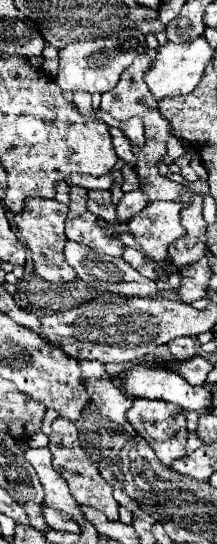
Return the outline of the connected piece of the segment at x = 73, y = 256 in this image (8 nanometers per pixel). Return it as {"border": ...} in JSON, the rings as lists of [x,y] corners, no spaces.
{"border":[[[68,242],[66,248],[64,248],[64,254],[66,254],[66,262],[76,270],[78,278],[88,282],[92,288],[96,288],[100,292],[112,292],[112,294],[118,294],[118,296],[150,296],[150,290],[152,290],[152,296],[156,296],[160,292],[154,280],[144,278],[140,272],[136,272],[122,258],[96,254],[90,248],[86,248],[86,246],[78,244],[78,242]]]}

